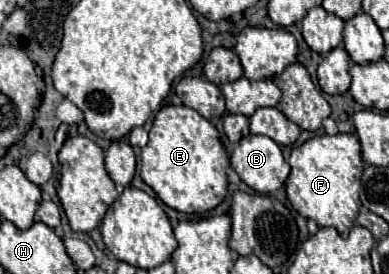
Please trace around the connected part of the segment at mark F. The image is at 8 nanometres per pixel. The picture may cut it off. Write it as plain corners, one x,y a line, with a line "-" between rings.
354,134
314,136
300,148
294,148
288,160
292,172
286,180
286,194
300,216
314,220
318,226
332,226
342,238
348,236
360,210
364,162
360,144

